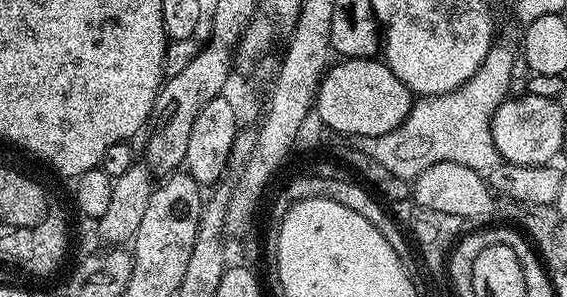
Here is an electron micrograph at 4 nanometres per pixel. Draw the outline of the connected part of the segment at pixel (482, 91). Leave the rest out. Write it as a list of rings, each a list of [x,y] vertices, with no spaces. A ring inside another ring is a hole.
[[[502,41],[495,42],[482,67],[467,83],[452,93],[427,95],[413,100],[408,117],[396,129],[383,135],[364,135],[355,138],[353,150],[376,157],[396,177],[415,180],[424,169],[440,161],[456,161],[468,169],[488,173],[498,162],[498,144],[494,141],[494,114],[511,94],[510,82],[514,79],[516,51]]]

